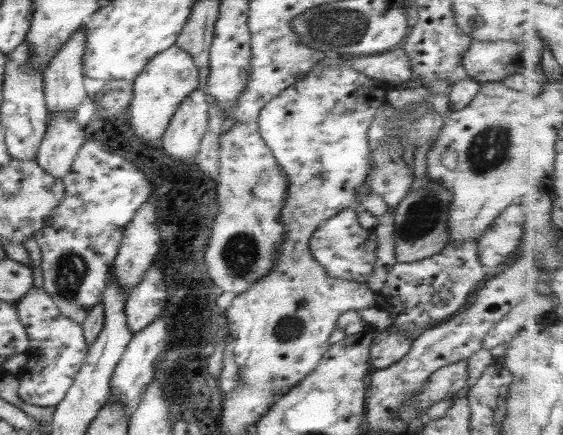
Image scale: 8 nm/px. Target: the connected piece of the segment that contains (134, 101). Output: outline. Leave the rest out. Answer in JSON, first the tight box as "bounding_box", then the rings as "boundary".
{"bounding_box":[130,45,200,144],"boundary":[[[177,45],[155,55],[134,78],[130,100],[130,125],[143,144],[157,144],[169,126],[171,118],[187,96],[200,88],[199,71],[192,56]]]}

